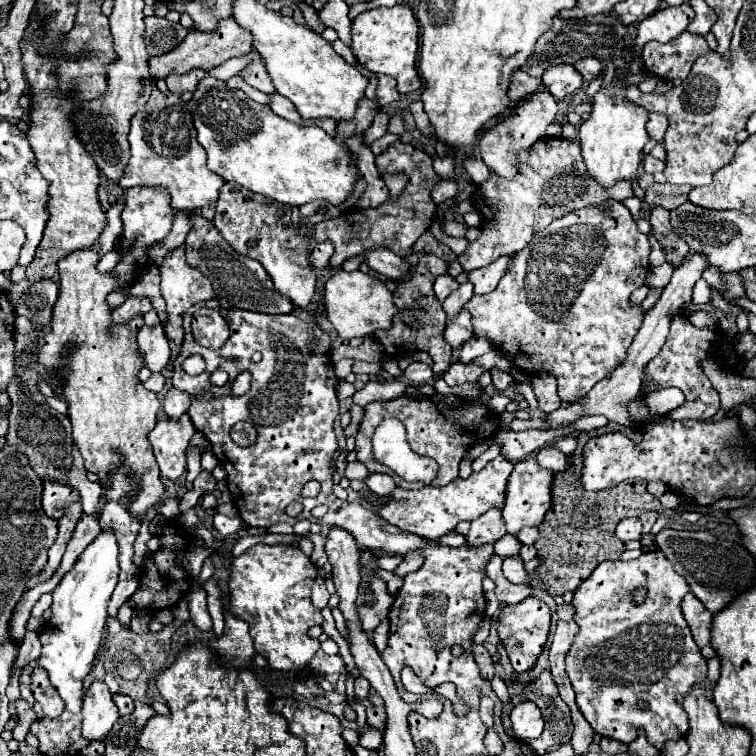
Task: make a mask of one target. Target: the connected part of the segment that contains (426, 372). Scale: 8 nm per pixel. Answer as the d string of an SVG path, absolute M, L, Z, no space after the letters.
M411 362L405 370L403 370L403 376L411 382L411 384L425 384L431 376L433 376L433 370L431 366L423 364L423 362Z

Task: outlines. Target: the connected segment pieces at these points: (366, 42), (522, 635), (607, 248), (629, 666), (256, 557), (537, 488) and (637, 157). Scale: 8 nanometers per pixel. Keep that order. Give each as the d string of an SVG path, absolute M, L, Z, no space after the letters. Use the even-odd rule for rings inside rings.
M395 4L393 8L373 8L361 12L351 24L351 52L357 62L375 74L387 74L397 80L401 94L421 88L421 80L415 68L419 48L419 26L413 10L407 4Z
M525 598L523 602L513 604L513 606L505 606L501 610L497 630L499 630L501 642L505 644L509 660L511 660L511 664L513 664L513 668L517 672L525 672L535 664L537 656L541 654L541 650L543 650L543 646L547 642L549 620L551 620L551 610L539 598Z
M617 202L615 208L611 208L611 218L609 216L599 216L599 212L595 212L595 206L591 208L583 208L583 212L573 212L573 214L567 214L563 218L557 218L553 220L545 230L537 232L535 240L531 240L531 244L527 248L523 248L521 252L517 252L513 256L513 266L511 270L507 270L507 274L501 278L499 286L493 290L493 294L481 294L481 296L473 296L465 308L467 312L471 314L473 318L473 328L475 328L475 338L487 338L495 350L499 350L515 368L527 372L527 374L535 374L535 372L547 372L547 374L553 374L557 378L557 384L559 384L559 398L565 400L565 402L575 402L579 400L581 396L587 396L587 392L599 382L603 380L605 376L609 376L615 368L619 368L625 358L627 358L627 350L643 322L643 308L637 304L633 306L631 304L631 292L639 286L645 284L645 276L647 276L647 270L649 270L649 240L647 238L641 238L641 236L647 236L647 234L641 234L637 230L637 224L635 220L631 218L629 210Z
M659 550L641 554L631 562L601 562L575 590L573 606L577 610L575 622L579 632L567 654L565 670L577 694L577 706L597 734L629 744L639 736L639 730L645 730L647 742L657 750L661 750L667 740L679 740L687 734L689 724L683 712L683 700L691 686L707 674L707 660L701 656L681 612L681 600L687 592L689 584L673 570L671 562ZM639 586L645 586L649 596L643 606L633 606L629 596ZM641 700L647 702L645 708L639 706Z
M257 544L231 562L231 614L249 622L255 650L273 670L299 672L321 648L321 642L307 634L311 626L323 624L321 610L311 602L315 576L317 566L297 546Z
M527 458L523 462L517 462L507 484L507 498L503 506L503 520L507 526L507 534L517 536L527 526L539 526L545 518L545 512L551 506L551 482L553 472L545 470L537 464L535 458Z
M613 80L607 88L597 92L589 120L579 126L583 162L589 176L603 188L615 186L621 180L635 180L641 172L641 150L649 142L649 134L645 130L647 112L641 106L631 104L623 98L625 86L627 84Z

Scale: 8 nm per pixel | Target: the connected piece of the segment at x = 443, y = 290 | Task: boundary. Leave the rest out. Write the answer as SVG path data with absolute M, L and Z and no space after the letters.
M443 274L443 276L439 276L437 280L435 280L435 296L443 302L451 292L455 292L459 288L459 282L453 278L453 276L449 276L449 274Z

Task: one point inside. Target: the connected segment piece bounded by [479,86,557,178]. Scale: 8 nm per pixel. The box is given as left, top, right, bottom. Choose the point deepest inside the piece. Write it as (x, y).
(500, 147)

